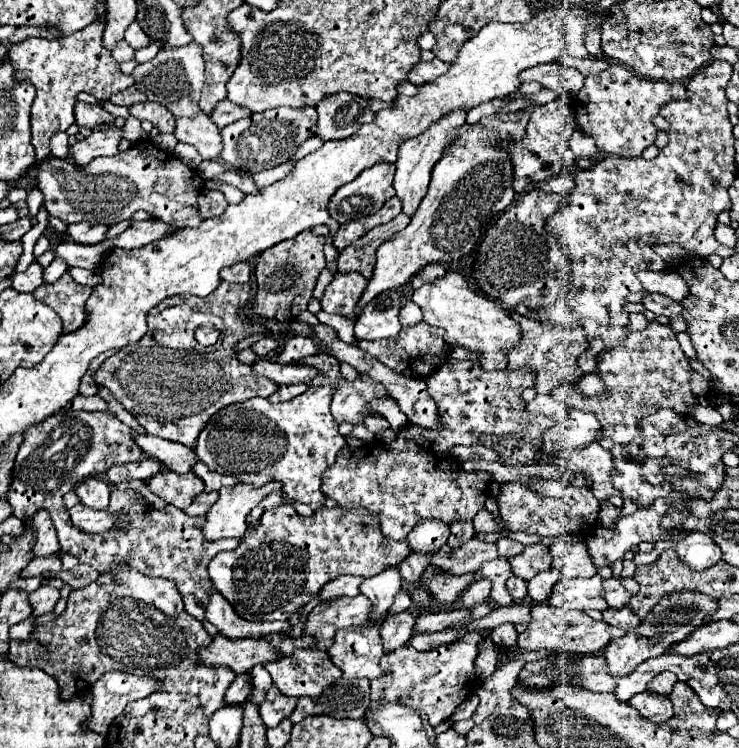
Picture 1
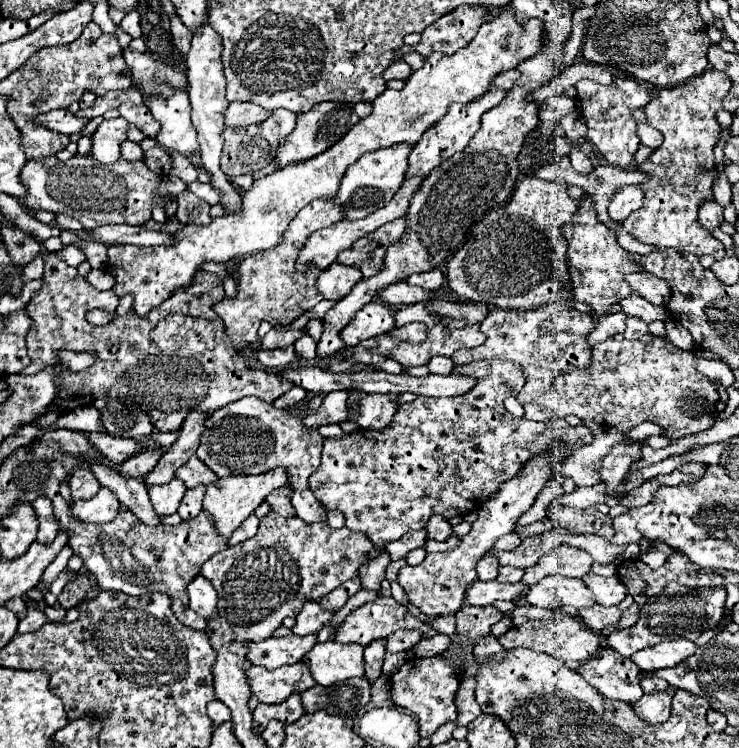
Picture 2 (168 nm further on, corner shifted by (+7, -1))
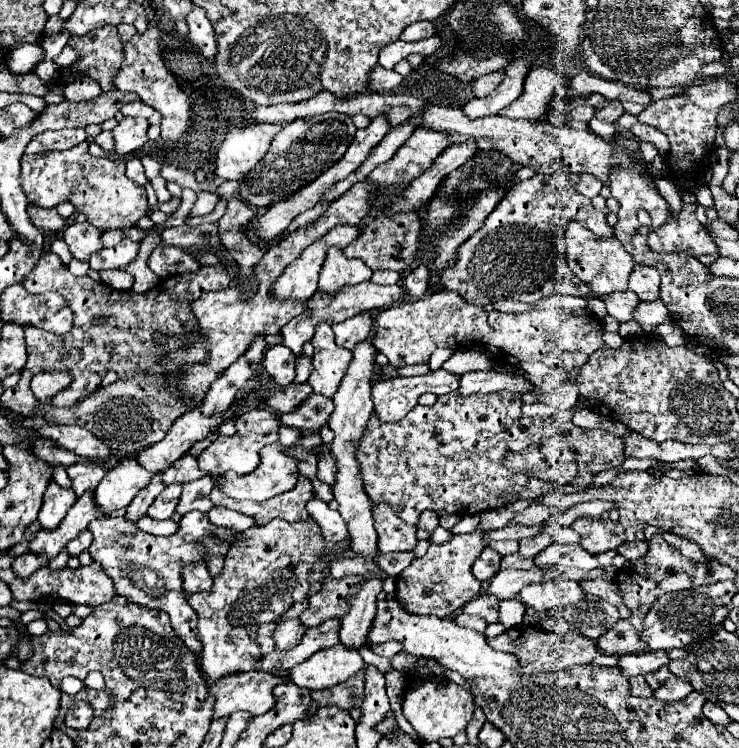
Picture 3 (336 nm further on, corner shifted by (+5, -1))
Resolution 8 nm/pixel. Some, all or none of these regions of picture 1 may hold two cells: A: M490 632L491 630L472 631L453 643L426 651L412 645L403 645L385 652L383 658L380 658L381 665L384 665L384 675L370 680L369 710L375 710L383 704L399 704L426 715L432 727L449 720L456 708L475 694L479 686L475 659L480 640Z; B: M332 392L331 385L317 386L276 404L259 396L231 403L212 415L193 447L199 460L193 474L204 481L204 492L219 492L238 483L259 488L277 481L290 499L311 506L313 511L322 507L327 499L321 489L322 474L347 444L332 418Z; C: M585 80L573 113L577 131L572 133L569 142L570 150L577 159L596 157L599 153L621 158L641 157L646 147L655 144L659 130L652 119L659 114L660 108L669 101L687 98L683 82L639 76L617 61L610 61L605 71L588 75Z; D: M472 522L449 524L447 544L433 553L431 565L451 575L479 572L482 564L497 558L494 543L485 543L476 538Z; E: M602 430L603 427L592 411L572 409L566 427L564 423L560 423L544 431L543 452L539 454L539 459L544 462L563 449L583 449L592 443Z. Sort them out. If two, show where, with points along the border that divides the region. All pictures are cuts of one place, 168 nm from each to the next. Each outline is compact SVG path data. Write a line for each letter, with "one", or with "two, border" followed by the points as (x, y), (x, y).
A: one
B: two, border (199, 461), (221, 474), (233, 476), (239, 482)
C: two, border (577, 130), (583, 131), (594, 142), (599, 152)
D: two, border (475, 536), (457, 547), (447, 544)
E: one

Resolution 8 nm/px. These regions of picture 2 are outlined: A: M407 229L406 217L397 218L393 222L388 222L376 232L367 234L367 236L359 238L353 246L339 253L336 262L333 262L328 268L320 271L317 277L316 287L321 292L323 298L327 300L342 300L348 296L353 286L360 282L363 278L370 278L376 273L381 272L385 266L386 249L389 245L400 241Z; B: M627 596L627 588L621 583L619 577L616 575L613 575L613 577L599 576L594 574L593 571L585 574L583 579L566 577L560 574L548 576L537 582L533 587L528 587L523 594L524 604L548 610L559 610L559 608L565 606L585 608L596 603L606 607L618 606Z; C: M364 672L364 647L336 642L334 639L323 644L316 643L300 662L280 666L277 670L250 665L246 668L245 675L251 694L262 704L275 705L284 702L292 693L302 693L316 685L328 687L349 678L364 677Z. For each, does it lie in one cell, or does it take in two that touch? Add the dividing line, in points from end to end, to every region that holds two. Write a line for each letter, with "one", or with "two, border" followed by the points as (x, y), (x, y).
A: two, border (336, 261), (338, 260), (346, 265), (356, 267), (364, 277)
B: two, border (582, 579), (590, 591), (596, 602)
C: two, border (300, 661), (309, 670), (316, 684)

